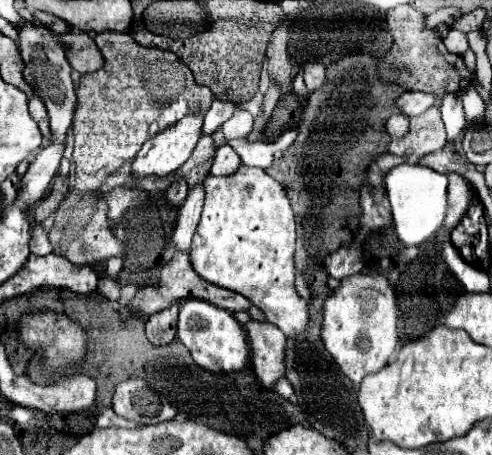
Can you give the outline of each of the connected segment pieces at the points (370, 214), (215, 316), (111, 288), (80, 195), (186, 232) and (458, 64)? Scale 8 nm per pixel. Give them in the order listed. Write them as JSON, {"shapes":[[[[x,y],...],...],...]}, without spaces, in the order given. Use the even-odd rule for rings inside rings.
{"shapes":[[[[382,153],[376,159],[372,159],[372,165],[368,165],[366,185],[360,189],[360,205],[362,205],[362,217],[360,217],[360,229],[380,229],[392,225],[392,211],[388,205],[386,189],[384,189],[384,175],[388,169],[404,163],[404,159]]],[[[186,299],[180,303],[178,339],[188,347],[194,361],[212,373],[240,371],[248,365],[250,347],[246,343],[246,331],[230,311],[224,311],[216,305],[208,305],[208,301]]],[[[106,279],[100,281],[98,291],[100,291],[104,297],[108,297],[110,301],[120,301],[120,297],[122,297],[122,289],[120,289],[118,285],[110,285]]],[[[112,31],[98,33],[96,45],[106,57],[106,65],[100,71],[82,75],[76,89],[78,105],[72,121],[76,179],[72,193],[60,203],[54,227],[48,233],[54,253],[76,265],[98,263],[122,255],[122,243],[110,231],[106,203],[98,191],[106,181],[106,175],[124,161],[134,159],[144,141],[174,125],[186,113],[192,113],[194,109],[206,113],[214,99],[212,91],[198,85],[188,65],[172,51],[142,47],[128,33]]],[[[196,183],[190,191],[188,197],[180,209],[180,217],[174,229],[174,247],[176,251],[188,251],[190,249],[190,241],[194,235],[194,229],[200,221],[200,213],[202,213],[202,203],[204,203],[204,185]]],[[[400,5],[386,15],[390,35],[394,37],[394,45],[392,45],[390,53],[378,61],[378,73],[386,83],[398,83],[398,73],[412,73],[414,91],[434,93],[438,97],[438,101],[442,101],[442,97],[446,93],[458,93],[458,83],[472,77],[472,73],[466,69],[462,57],[454,55],[454,63],[450,63],[446,59],[448,51],[446,51],[440,35],[424,29],[424,17],[426,15],[422,11],[418,11],[410,5]]]]}

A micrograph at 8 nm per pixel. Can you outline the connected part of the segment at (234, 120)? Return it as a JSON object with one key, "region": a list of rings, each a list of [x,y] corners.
{"region":[[[238,109],[238,111],[222,125],[222,131],[224,131],[226,139],[246,137],[246,135],[252,131],[252,123],[254,123],[254,117],[252,117],[248,111]]]}

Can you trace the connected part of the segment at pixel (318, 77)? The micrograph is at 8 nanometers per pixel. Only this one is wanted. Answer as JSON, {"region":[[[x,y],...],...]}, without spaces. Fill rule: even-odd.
{"region":[[[310,61],[304,67],[304,83],[308,91],[318,89],[324,83],[324,63],[322,61]]]}

